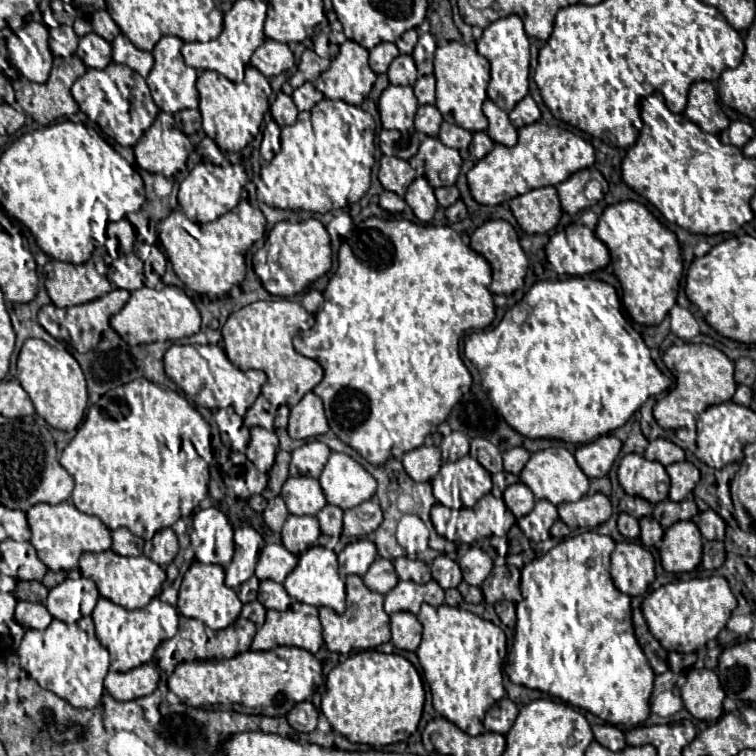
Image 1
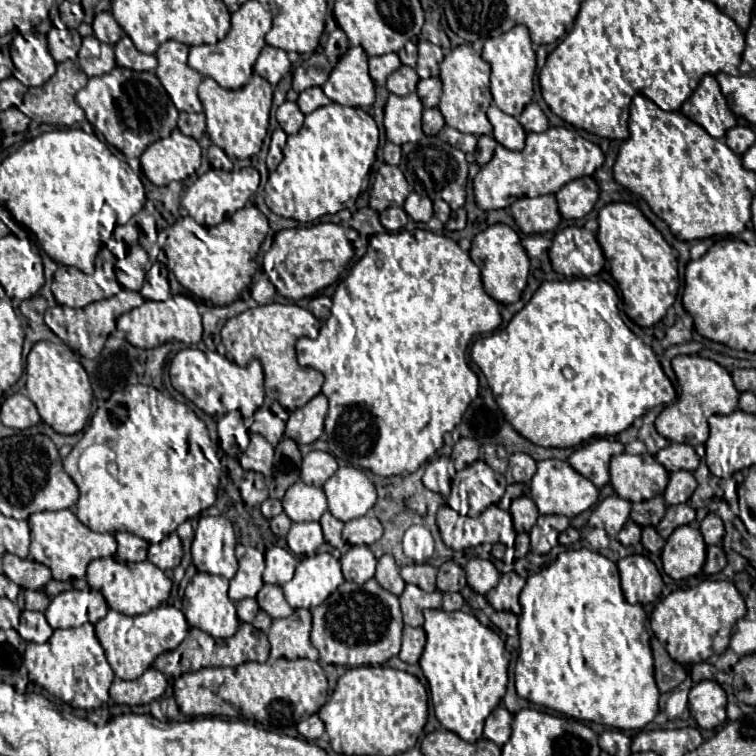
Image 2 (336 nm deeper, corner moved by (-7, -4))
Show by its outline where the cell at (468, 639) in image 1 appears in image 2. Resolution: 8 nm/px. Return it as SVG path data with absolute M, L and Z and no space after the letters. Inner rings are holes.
M425 609L423 615L427 645L419 665L429 683L435 715L445 729L457 733L461 739L469 743L479 741L485 719L507 691L511 655L505 649L503 639L493 629L481 625L471 613Z

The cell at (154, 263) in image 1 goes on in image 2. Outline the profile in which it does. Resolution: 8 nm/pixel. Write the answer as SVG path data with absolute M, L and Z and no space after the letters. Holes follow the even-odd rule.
M160 262L153 264L146 273L145 285L139 293L149 301L165 301L167 297L171 297L168 270L164 264Z

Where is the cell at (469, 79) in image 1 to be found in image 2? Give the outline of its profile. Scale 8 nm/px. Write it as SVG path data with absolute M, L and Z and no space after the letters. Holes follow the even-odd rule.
M459 45L449 55L445 55L439 75L443 83L439 111L443 113L445 123L449 127L471 135L491 135L493 127L485 115L487 107L491 105L489 75L491 75L491 65L471 45Z

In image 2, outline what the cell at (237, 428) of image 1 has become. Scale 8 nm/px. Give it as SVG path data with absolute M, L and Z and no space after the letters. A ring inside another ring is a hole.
M239 411L225 413L219 419L217 427L219 427L219 445L221 445L221 449L231 457L239 457L250 443L250 433L243 425L241 413Z

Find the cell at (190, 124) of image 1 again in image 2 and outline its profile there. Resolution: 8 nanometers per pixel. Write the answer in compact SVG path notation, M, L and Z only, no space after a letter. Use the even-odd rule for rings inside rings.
M189 113L181 117L181 131L185 135L199 139L205 133L205 113Z

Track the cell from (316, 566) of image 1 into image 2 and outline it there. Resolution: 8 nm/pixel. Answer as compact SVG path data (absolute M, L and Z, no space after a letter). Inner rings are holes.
M317 553L301 559L295 577L283 585L283 593L293 609L315 609L339 585L343 585L339 559L329 553Z

